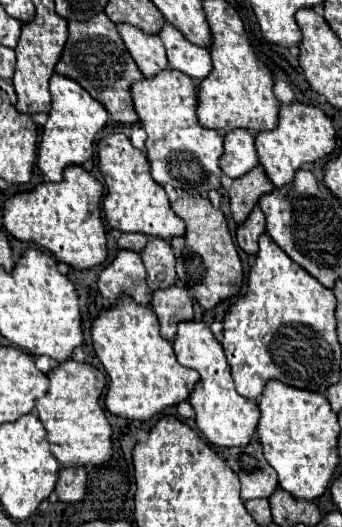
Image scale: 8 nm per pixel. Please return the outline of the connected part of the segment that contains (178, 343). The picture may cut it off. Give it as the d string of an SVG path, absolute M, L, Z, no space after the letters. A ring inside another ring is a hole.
M185 321L179 325L173 347L175 347L177 361L181 365L189 365L191 369L199 371L199 375L201 375L201 381L197 383L195 391L191 393L189 403L195 409L195 423L197 423L199 431L205 435L205 439L215 447L249 445L251 437L257 431L261 413L259 413L259 407L255 401L249 401L235 391L227 357L223 353L221 343L213 337L211 329L205 323Z

